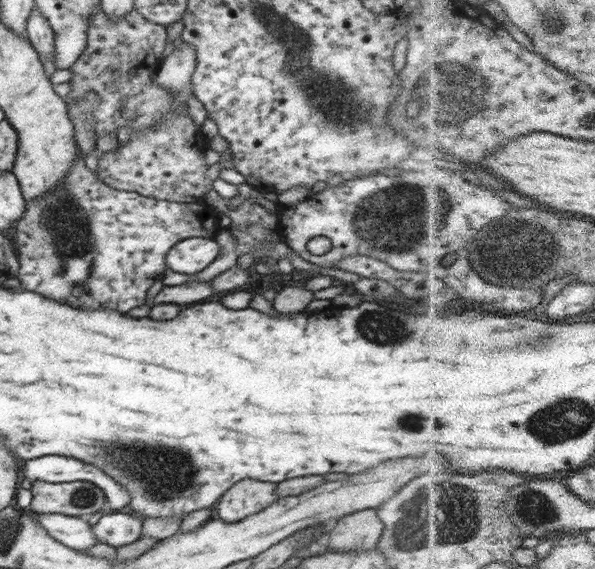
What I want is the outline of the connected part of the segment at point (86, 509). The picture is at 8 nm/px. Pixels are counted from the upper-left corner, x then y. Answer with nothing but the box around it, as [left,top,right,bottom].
[28,480,106,518]

